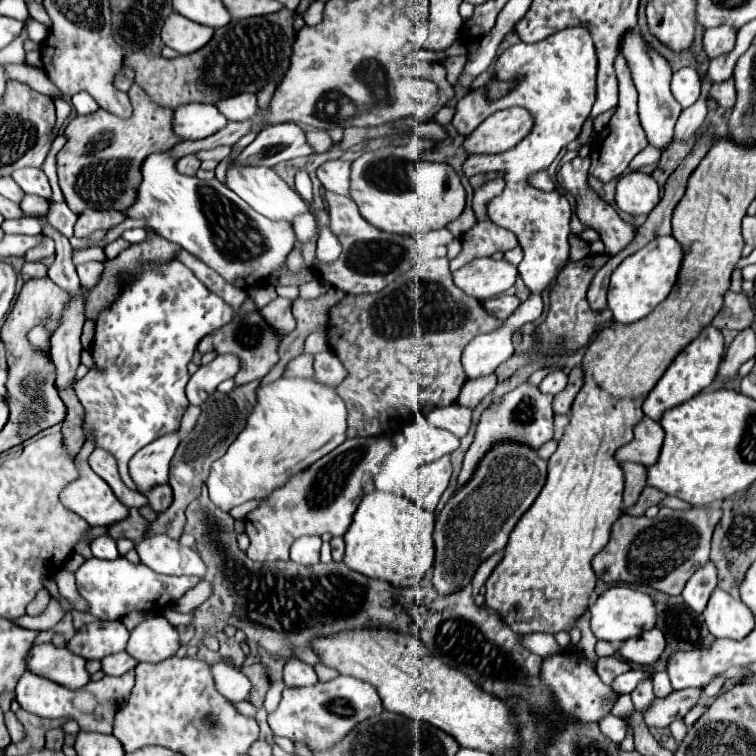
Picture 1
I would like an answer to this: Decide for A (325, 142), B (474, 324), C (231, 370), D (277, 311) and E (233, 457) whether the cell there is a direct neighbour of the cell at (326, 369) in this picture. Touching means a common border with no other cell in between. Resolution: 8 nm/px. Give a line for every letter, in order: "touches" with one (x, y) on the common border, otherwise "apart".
A: apart
B: touches (341, 365)
C: apart
D: apart
E: touches (324, 383)

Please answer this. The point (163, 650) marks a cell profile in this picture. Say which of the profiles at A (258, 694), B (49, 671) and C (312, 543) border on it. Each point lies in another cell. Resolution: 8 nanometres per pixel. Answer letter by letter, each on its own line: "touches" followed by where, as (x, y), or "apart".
A: apart
B: apart
C: apart

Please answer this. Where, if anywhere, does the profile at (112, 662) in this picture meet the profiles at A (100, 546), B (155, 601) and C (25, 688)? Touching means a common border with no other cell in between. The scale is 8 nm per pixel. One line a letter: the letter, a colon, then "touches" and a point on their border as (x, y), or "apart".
A: apart
B: apart
C: touches (119, 674)

